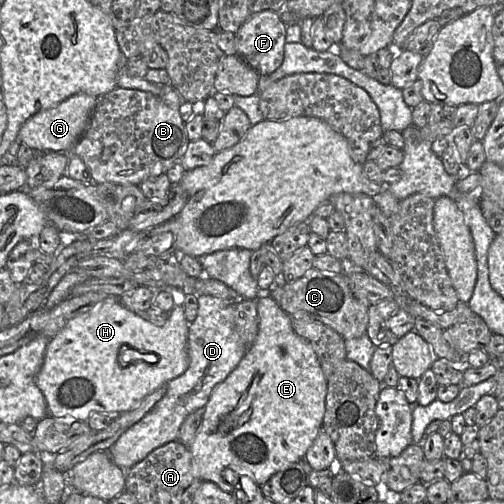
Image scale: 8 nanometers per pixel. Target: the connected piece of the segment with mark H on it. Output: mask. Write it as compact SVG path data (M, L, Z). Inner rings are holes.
M176 295L178 304L169 312L163 326L156 326L126 308L118 297L108 296L90 310L71 319L48 342L36 383L45 396L50 416L72 416L86 421L96 411L127 411L187 370L189 323L184 314L184 295ZM123 345L141 353L155 353L159 360L148 363L133 359L126 363L129 349L124 353L122 361L120 349Z

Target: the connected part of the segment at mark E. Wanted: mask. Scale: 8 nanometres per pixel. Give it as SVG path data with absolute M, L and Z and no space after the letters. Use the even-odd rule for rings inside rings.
M260 290L260 295L256 299L259 325L258 334L251 346L248 347L237 367L232 370L223 381L214 387L212 394L204 407L200 428L194 441L189 446L189 449L196 460L201 481L214 482L227 493L232 493L238 486L241 488L242 484L240 478L242 476L251 478L256 484L261 486L265 484L272 475L282 470L287 465L300 462L305 457L307 450L321 431L325 414L327 380L316 352L307 339L296 334L292 325L291 317L283 311L271 296L262 292L263 290Z

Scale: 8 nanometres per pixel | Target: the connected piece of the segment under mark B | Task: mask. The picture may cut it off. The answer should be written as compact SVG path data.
M117 87L97 97L85 132L69 152L84 161L95 184L110 182L140 185L150 176L166 173L176 161L180 162L189 141L185 122L177 107L167 105L159 96L150 92Z

